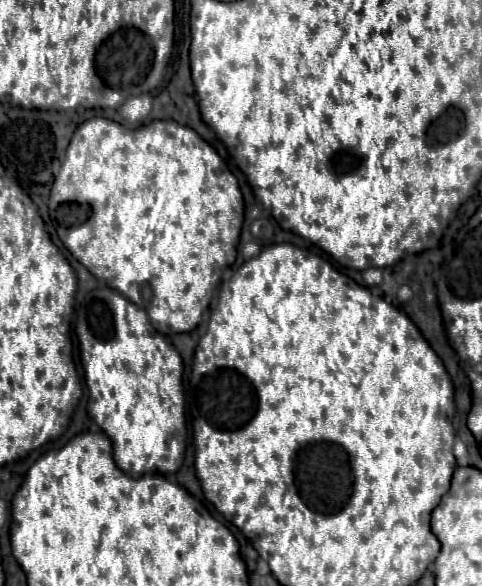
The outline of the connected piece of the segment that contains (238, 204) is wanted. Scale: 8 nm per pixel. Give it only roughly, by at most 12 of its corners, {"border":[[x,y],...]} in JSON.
{"border":[[193,128],[75,130],[49,196],[95,278],[191,332],[237,178]]}

